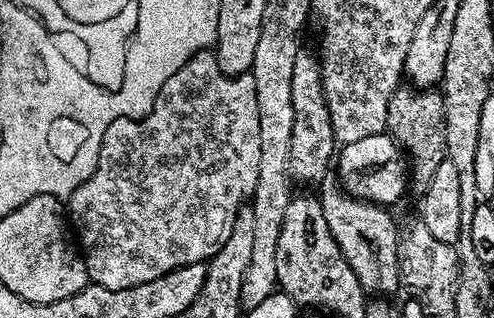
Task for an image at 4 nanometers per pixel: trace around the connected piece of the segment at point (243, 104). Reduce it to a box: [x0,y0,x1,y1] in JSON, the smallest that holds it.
[77,50,261,290]

